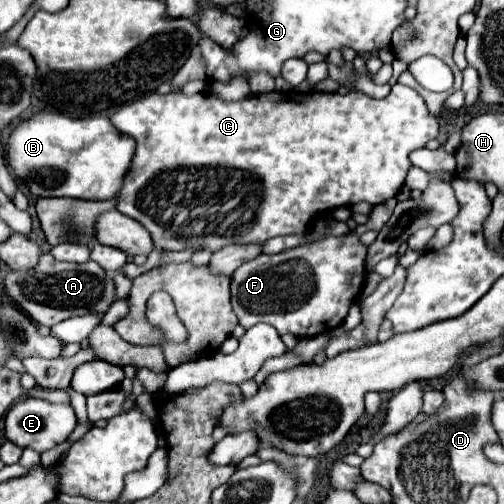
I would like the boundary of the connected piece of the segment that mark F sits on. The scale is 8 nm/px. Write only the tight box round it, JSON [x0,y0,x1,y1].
[230,232,366,338]

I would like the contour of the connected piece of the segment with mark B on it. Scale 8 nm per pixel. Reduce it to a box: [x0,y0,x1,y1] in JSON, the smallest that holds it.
[6,112,134,200]

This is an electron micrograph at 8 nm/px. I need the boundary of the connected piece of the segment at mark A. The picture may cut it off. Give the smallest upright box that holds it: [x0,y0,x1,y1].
[4,254,114,328]

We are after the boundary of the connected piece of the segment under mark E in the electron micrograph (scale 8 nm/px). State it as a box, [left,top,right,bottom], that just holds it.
[4,398,76,452]

